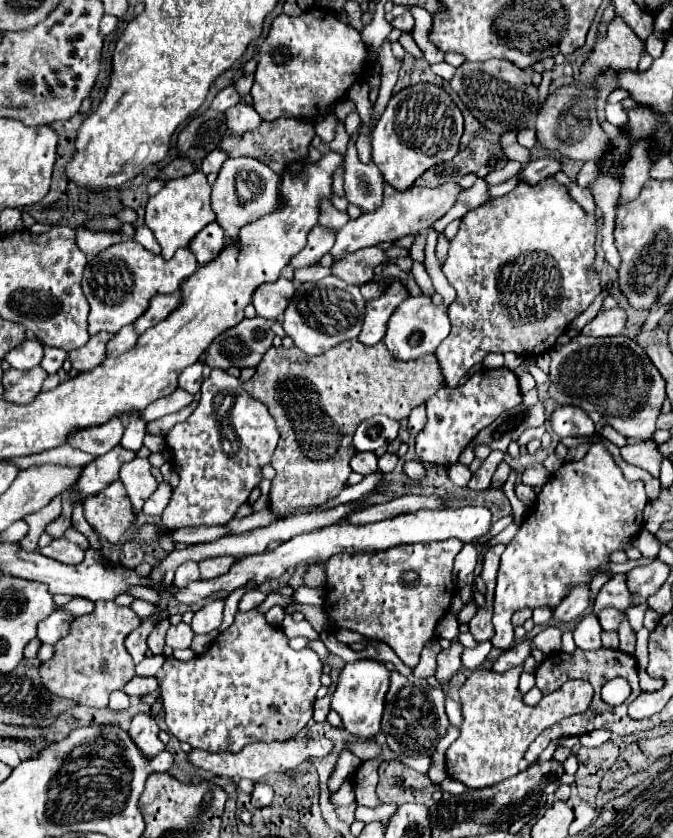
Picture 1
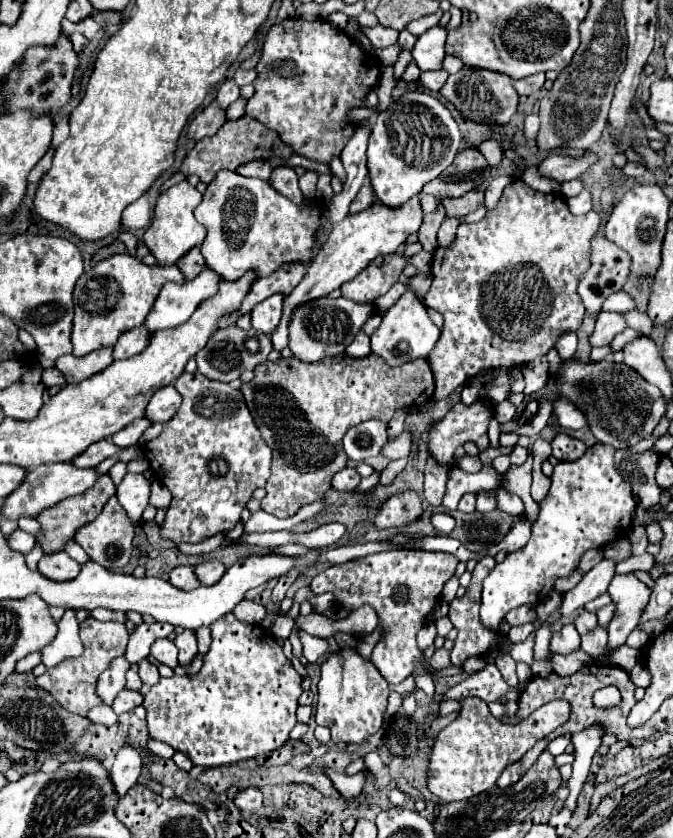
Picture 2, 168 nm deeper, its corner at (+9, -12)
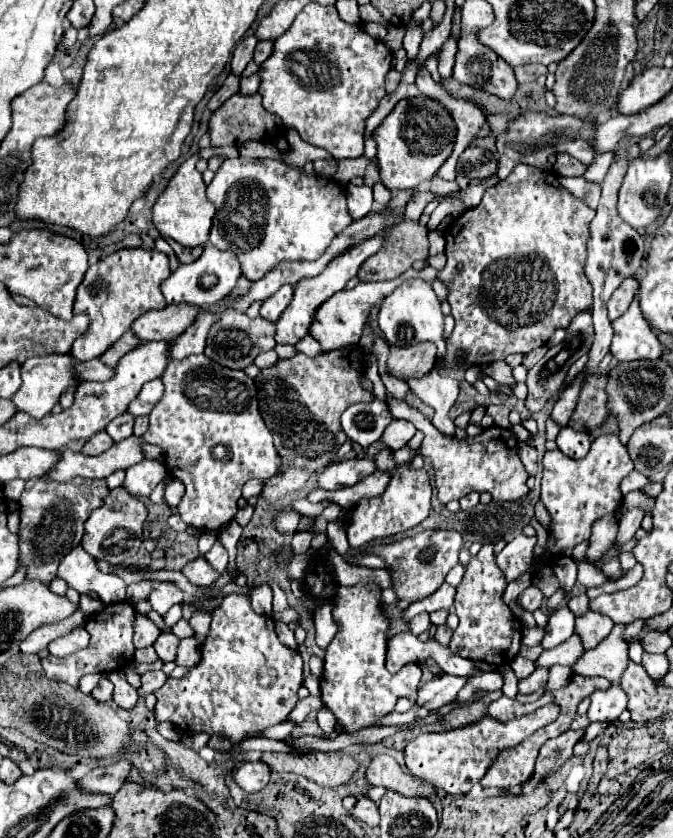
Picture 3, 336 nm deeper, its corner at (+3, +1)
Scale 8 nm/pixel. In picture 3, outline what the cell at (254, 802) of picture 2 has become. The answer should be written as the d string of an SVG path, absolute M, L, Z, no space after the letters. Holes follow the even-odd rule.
M260 760L258 762L244 762L234 770L232 778L246 792L260 792L266 788L266 784L270 780L270 768Z

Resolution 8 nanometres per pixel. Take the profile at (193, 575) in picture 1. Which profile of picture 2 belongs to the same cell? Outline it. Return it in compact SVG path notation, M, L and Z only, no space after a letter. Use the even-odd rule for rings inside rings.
M176 567L176 569L172 569L170 583L178 589L184 589L184 591L192 591L192 589L200 587L200 581L194 573L194 567Z

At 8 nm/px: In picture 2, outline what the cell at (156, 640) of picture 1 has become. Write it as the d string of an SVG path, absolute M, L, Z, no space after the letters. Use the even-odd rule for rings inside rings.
M142 659L140 663L138 663L138 675L140 675L140 679L142 679L142 683L144 683L144 687L146 689L150 689L152 685L156 685L158 681L160 681L160 675L158 675L158 669L156 669L156 665L152 665L148 659Z

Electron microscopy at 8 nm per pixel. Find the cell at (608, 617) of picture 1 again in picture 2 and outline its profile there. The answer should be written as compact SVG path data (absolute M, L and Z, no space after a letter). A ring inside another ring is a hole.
M582 611L582 613L574 619L574 627L576 627L576 631L578 631L580 635L588 633L588 629L594 629L596 625L598 625L596 615L594 615L594 613L588 613L588 611Z

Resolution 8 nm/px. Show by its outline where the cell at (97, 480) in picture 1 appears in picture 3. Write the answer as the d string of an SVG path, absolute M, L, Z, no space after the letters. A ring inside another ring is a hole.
M42 478L26 480L26 490L22 492L20 504L20 564L28 566L26 578L36 578L50 582L56 576L58 562L74 546L80 544L84 534L84 522L90 512L96 510L108 496L106 480L72 480L66 484L44 482Z

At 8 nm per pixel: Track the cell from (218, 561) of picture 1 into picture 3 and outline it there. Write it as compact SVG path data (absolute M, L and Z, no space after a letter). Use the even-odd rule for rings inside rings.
M216 542L216 544L212 546L212 550L204 554L204 558L206 558L206 560L210 562L210 566L212 566L214 570L218 570L218 572L224 572L226 566L228 566L228 552L226 552L226 548L224 548L220 542Z

